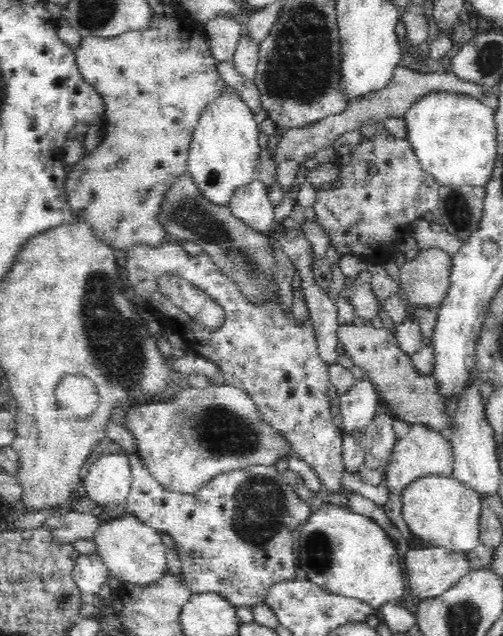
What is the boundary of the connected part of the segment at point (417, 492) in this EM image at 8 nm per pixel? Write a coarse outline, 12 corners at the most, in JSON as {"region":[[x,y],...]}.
{"region":[[451,474],[400,490],[410,532],[434,546],[479,545],[482,495]]}

